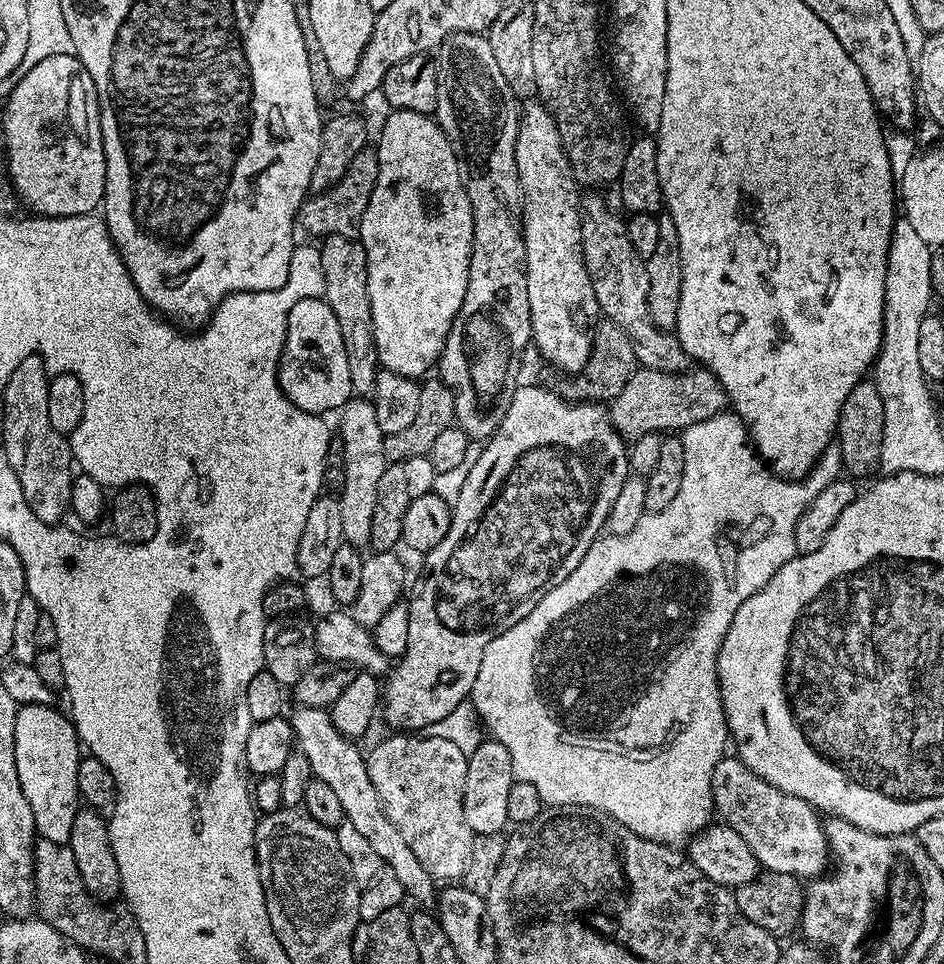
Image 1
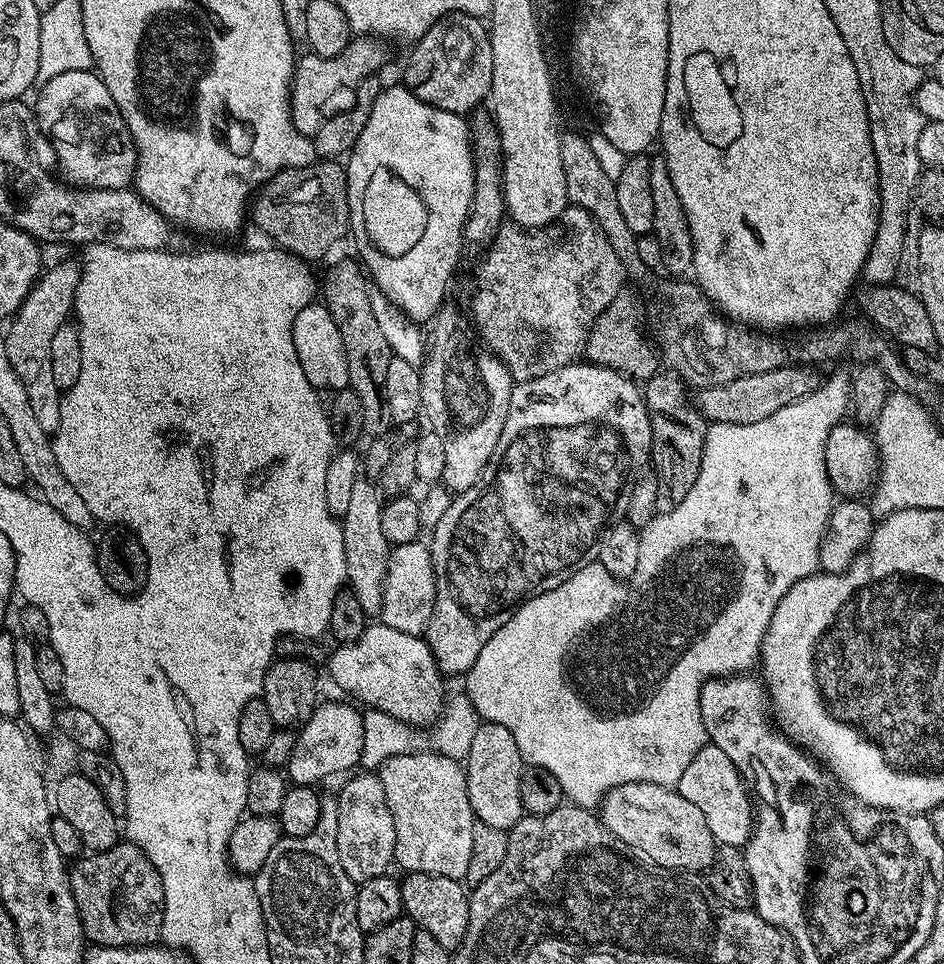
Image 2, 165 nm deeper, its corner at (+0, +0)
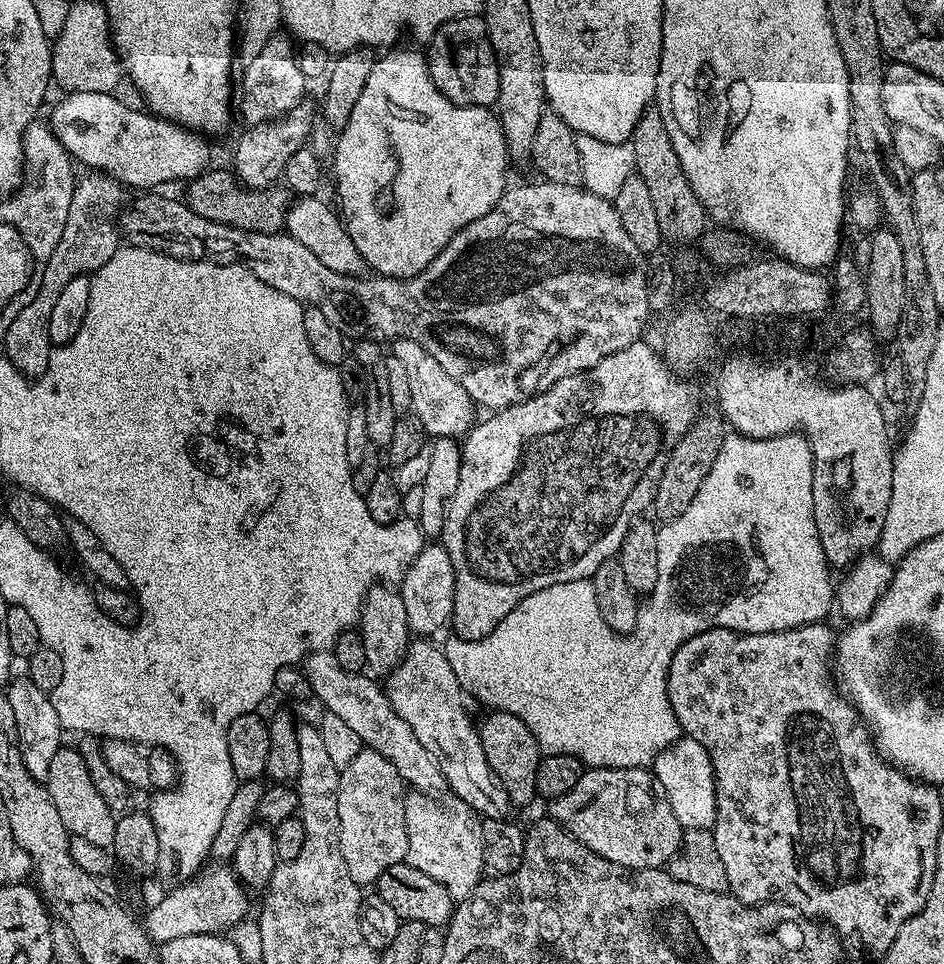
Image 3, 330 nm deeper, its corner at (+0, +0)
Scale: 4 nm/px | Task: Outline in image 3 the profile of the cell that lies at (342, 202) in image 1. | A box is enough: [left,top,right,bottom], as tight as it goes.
[182,167,290,232]

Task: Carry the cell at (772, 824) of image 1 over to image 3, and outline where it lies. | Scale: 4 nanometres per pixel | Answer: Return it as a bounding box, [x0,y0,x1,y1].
[654,738,716,829]

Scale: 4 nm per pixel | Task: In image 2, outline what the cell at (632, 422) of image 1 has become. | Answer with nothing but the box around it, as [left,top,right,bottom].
[698,366,818,424]

